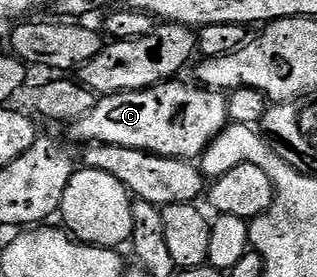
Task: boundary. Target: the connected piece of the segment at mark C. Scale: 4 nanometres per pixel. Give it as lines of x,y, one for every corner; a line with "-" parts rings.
166,81
154,87
144,87
142,91
120,91
114,95
100,96
91,110
72,124
74,137
81,142
81,145
106,143
149,151
152,155
162,155
172,159
200,160
210,141
217,138
230,122
229,101
222,92
200,85
188,87
185,83
177,82
181,81

